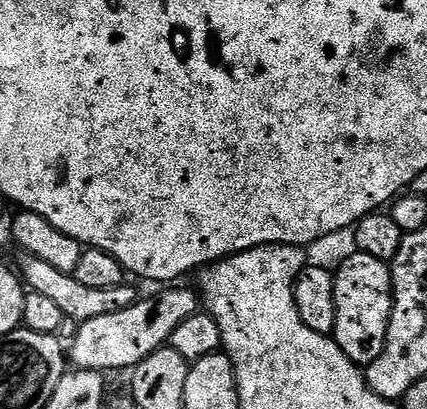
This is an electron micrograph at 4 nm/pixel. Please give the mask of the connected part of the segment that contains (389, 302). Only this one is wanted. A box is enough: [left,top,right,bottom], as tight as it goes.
[331,251,393,365]

